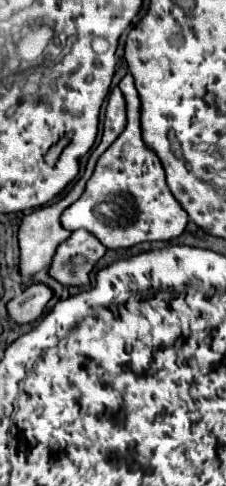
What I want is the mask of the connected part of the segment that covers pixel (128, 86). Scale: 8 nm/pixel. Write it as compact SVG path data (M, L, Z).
M129 72L119 82L119 88L127 100L127 126L123 134L119 134L119 138L101 154L83 198L73 202L61 216L63 228L85 228L113 250L129 248L139 242L177 238L189 222L187 212L177 204L165 184L165 170L157 154L141 138L141 102Z

